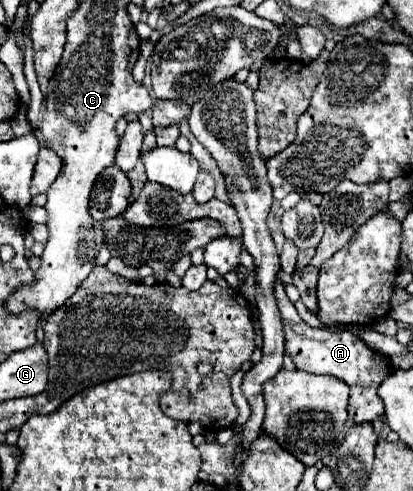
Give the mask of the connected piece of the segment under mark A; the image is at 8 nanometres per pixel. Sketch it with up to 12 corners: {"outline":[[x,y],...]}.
{"outline":[[280,279],[274,295],[286,353],[308,373],[350,387],[356,423],[384,415],[378,399],[384,355],[354,333],[312,329]]}

